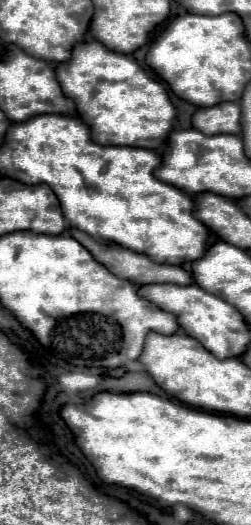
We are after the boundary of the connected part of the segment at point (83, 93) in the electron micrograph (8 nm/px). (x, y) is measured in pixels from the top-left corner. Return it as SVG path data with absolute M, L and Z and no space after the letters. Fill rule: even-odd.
M83 40L73 46L71 58L55 66L63 94L75 102L79 118L91 128L91 138L103 146L141 146L161 150L165 134L173 130L175 108L159 80L153 80L131 54L105 50L99 42Z

